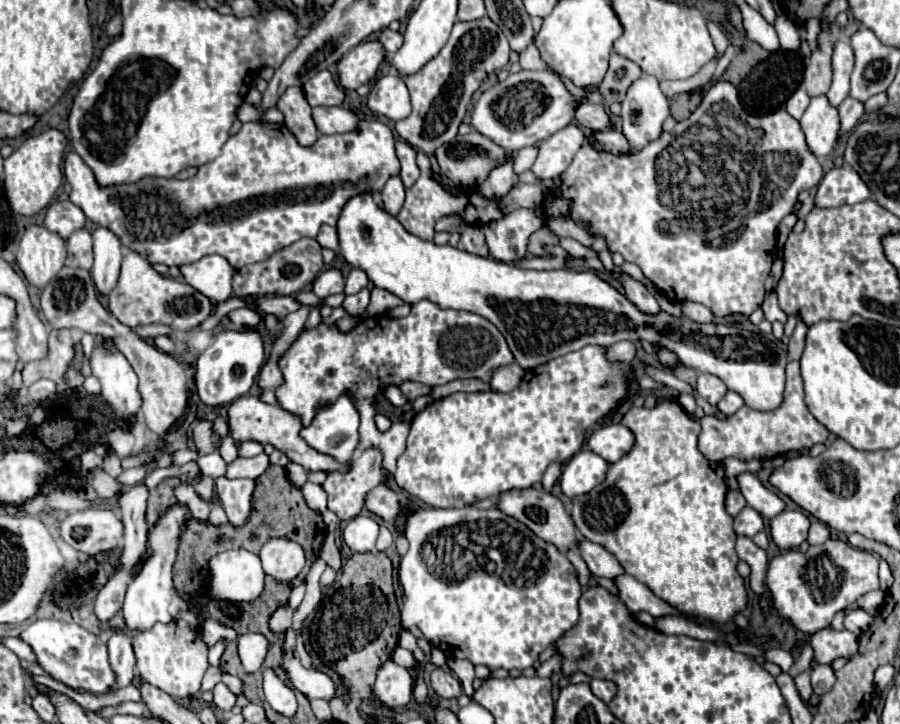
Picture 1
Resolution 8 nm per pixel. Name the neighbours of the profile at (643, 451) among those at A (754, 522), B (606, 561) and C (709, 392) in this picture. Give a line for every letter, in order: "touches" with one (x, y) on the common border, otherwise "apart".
A: touches (732, 526)
B: touches (606, 550)
C: apart

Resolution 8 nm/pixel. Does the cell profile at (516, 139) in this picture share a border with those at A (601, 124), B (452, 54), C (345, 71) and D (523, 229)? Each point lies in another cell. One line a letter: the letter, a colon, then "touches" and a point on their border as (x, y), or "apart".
A: touches (577, 109)
B: touches (473, 98)
C: apart
D: apart

